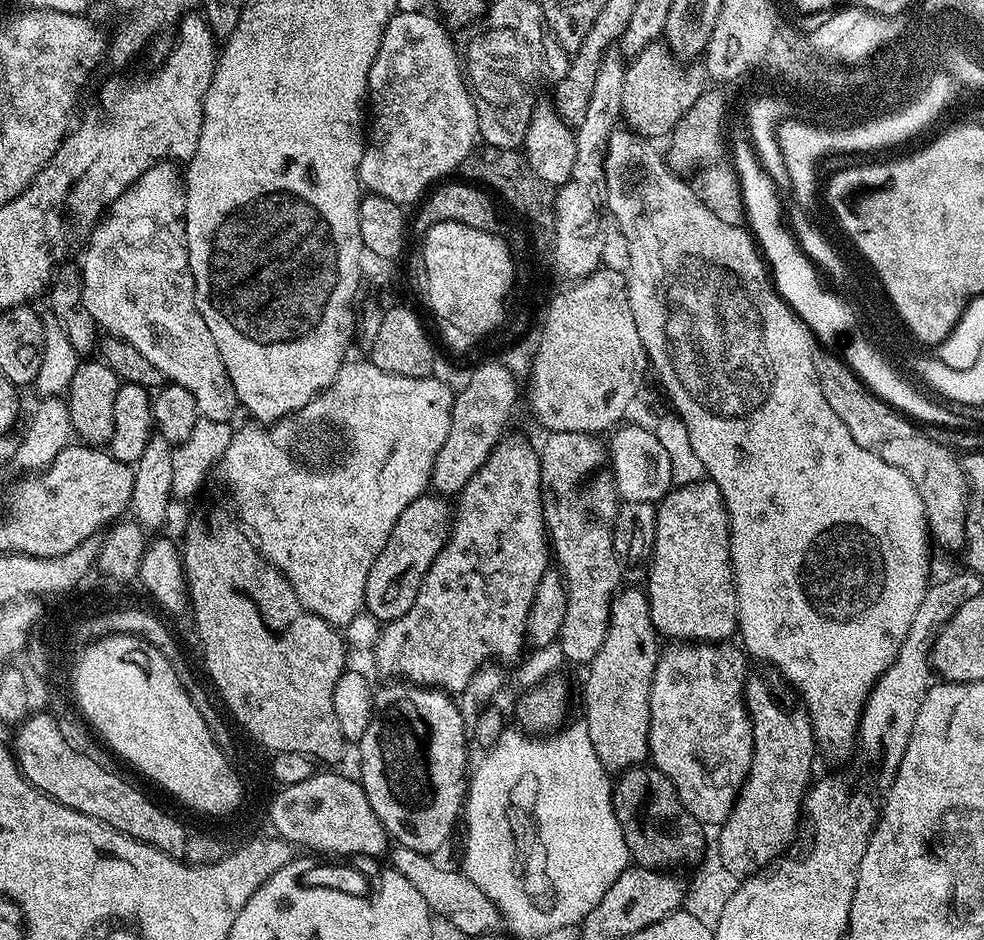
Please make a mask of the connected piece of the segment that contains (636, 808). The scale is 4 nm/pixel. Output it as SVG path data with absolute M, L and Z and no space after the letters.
M654 766L625 769L613 783L612 808L622 828L629 857L635 865L668 870L702 858L706 847L705 829L682 806L670 778Z

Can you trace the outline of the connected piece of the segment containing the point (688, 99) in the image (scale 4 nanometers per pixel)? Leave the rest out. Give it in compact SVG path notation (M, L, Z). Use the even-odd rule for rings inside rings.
M664 42L646 46L627 61L622 82L622 120L637 136L667 137L676 129L676 123L687 114L690 106L706 91L706 73L703 67L688 68L683 72Z

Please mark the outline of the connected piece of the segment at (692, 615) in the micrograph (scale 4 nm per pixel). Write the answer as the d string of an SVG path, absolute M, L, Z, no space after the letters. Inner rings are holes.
M705 478L698 482L673 487L668 495L659 502L656 509L654 550L652 551L652 559L646 565L646 571L648 571L646 591L648 593L648 605L650 606L650 618L661 637L669 636L667 639L672 642L724 642L737 635L738 598L736 597L736 579L732 573L732 534L728 530L728 511L724 505L724 499L713 480Z

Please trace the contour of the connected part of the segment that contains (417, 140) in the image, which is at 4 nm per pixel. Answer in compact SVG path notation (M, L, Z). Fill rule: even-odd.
M397 11L396 15L388 19L388 25L384 30L384 37L378 46L378 54L370 66L368 75L367 103L370 105L370 127L366 132L366 143L362 162L360 163L360 183L373 196L390 198L390 202L401 206L415 205L435 185L443 181L451 172L455 173L460 164L466 158L466 154L474 151L478 144L478 133L476 130L476 107L472 101L472 94L468 91L466 77L462 71L462 61L458 55L458 49L450 35L449 29L435 15L428 16L427 11L418 13L404 13Z

